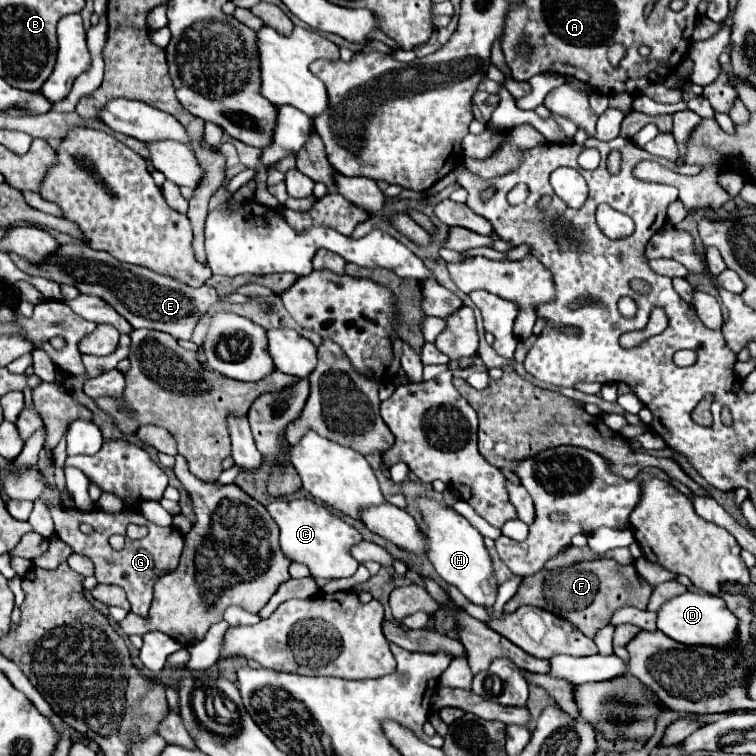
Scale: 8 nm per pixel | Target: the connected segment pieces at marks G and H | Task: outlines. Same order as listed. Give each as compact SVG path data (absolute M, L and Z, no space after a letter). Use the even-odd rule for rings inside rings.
M62 506L50 508L52 520L56 524L56 536L64 540L74 552L88 556L94 562L94 576L100 584L116 584L122 586L128 594L130 610L142 618L148 616L148 608L152 604L152 586L156 584L156 578L162 578L164 574L172 572L178 566L180 552L184 546L184 536L176 528L162 528L152 522L148 522L140 512L118 512L118 514L104 514L100 510L92 510L90 514L78 512L78 510L64 510ZM134 522L148 528L148 536L142 540L130 540L126 538L126 546L122 550L114 550L108 544L108 538L112 534L126 534L126 526ZM80 524L90 524L94 528L94 534L80 532Z
M420 498L418 500L420 512L426 520L426 536L428 536L428 546L426 546L426 556L434 564L436 572L440 578L452 586L456 586L472 604L492 608L496 602L496 592L498 592L498 580L494 574L494 564L488 548L484 546L484 538L480 532L460 514L456 514L448 506L440 506L434 500Z

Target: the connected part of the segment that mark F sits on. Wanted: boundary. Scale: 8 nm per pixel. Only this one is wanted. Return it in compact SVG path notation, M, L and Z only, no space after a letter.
M598 558L558 570L542 570L534 576L524 578L516 594L506 602L504 612L514 612L524 604L538 606L570 620L582 634L594 638L596 632L610 622L614 610L624 606L646 608L650 594L652 588L644 580L640 580L634 566L620 566L610 558Z

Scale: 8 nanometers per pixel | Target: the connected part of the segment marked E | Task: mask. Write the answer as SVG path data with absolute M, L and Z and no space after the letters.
M84 242L60 246L60 250L54 256L50 256L50 260L40 268L28 266L18 256L14 256L12 260L26 274L42 276L58 284L72 284L82 294L94 294L102 298L118 314L122 314L134 328L152 328L152 330L168 332L174 338L190 340L196 322L212 308L214 302L218 302L216 290L210 286L190 288L188 284L182 284L166 274L146 270L144 266L138 264L122 262L114 258L110 252L92 250Z

